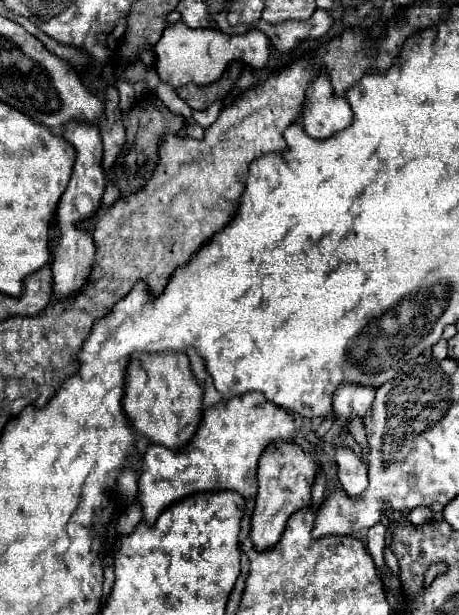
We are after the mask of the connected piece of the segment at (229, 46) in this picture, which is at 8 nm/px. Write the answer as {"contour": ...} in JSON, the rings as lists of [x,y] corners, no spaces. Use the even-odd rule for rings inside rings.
{"contour":[[[183,21],[175,25],[167,25],[163,29],[161,39],[155,45],[155,71],[159,73],[161,81],[169,83],[171,87],[183,87],[187,83],[195,85],[209,85],[215,83],[225,67],[235,61],[245,61],[253,69],[263,69],[271,57],[271,41],[263,31],[249,31],[245,35],[227,35],[217,29],[191,29]]]}

